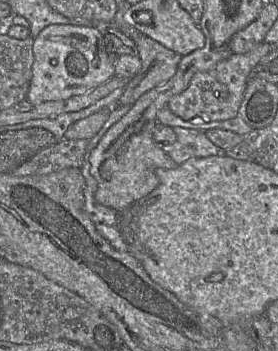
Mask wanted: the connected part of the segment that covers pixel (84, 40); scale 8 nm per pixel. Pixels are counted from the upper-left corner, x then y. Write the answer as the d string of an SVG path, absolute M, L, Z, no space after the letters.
M53 24L35 37L34 63L26 100L58 101L84 94L115 76L116 54L106 51L101 32L91 26Z

